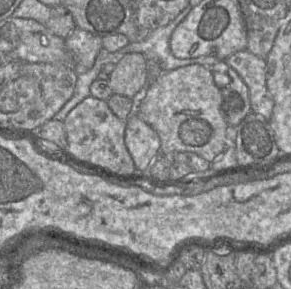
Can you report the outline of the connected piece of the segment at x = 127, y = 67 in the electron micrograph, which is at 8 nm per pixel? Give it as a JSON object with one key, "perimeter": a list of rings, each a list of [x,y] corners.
{"perimeter":[[[128,53],[109,76],[113,94],[138,99],[148,86],[147,59],[141,53]]]}

